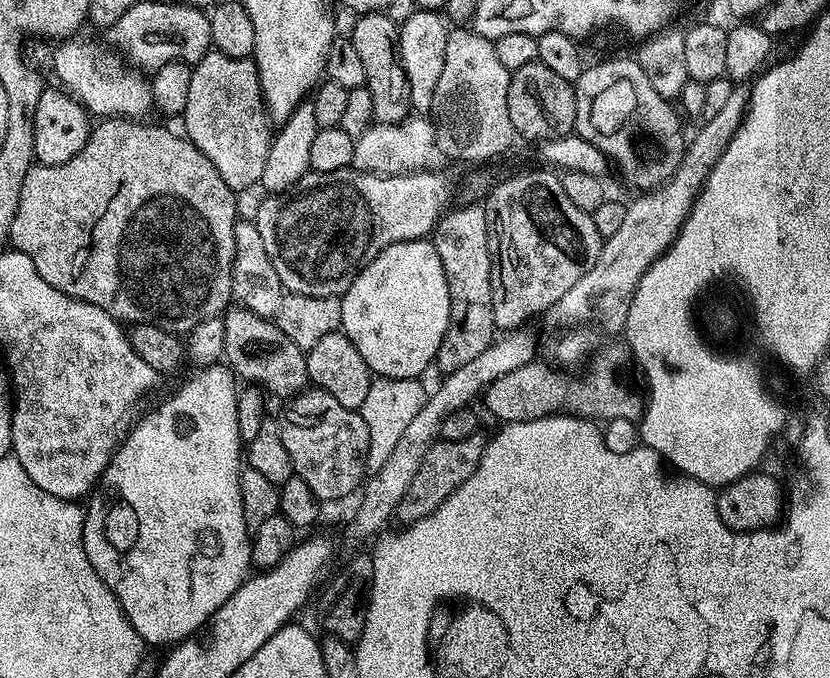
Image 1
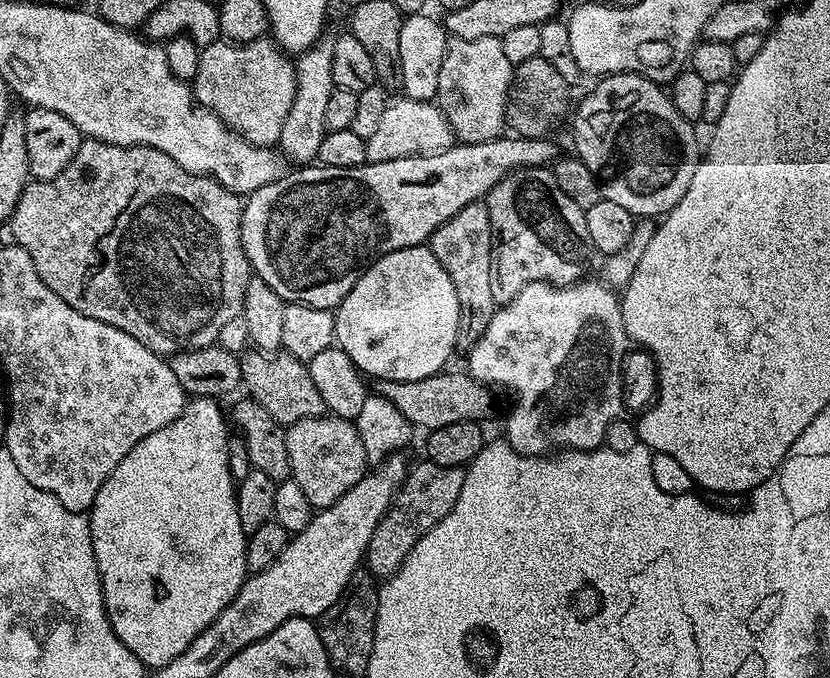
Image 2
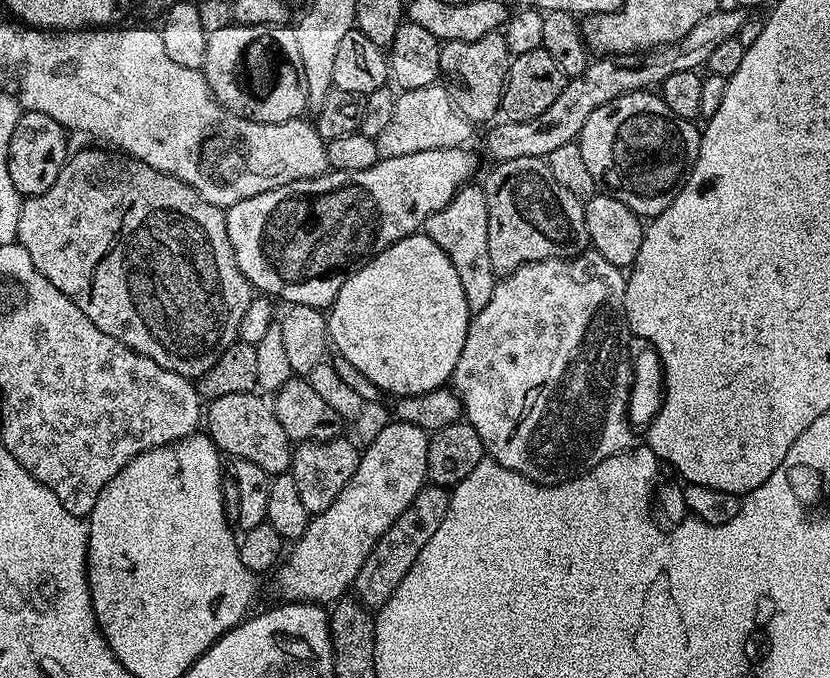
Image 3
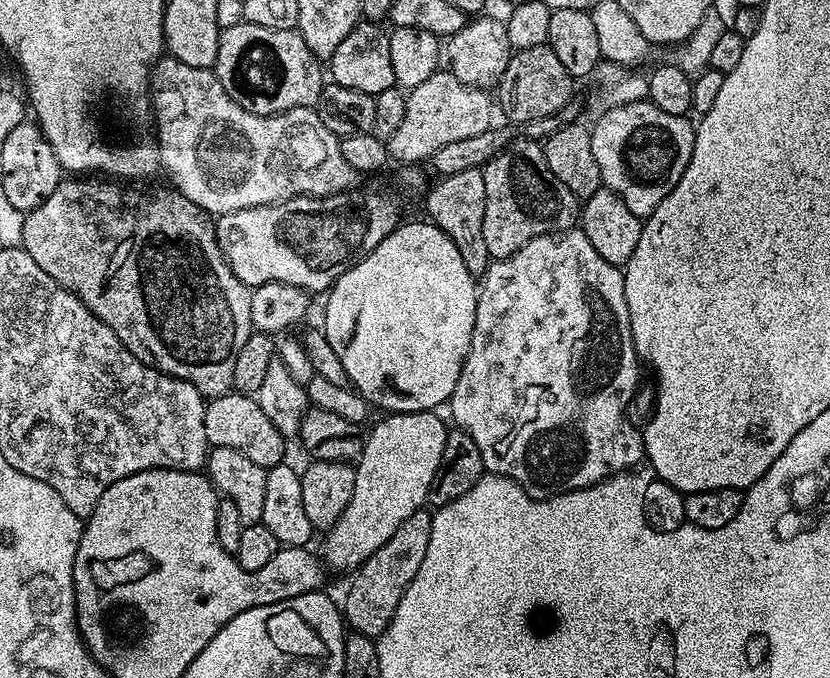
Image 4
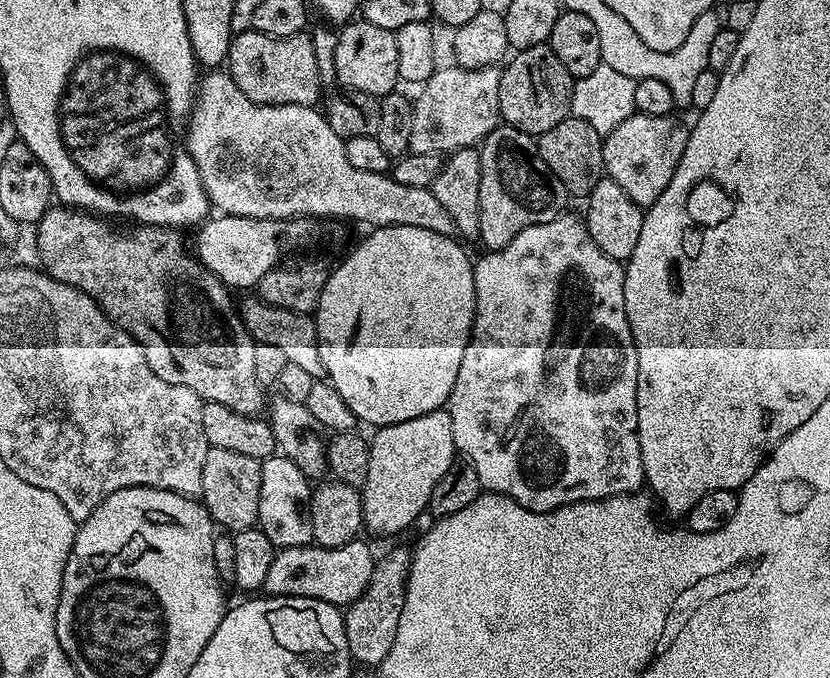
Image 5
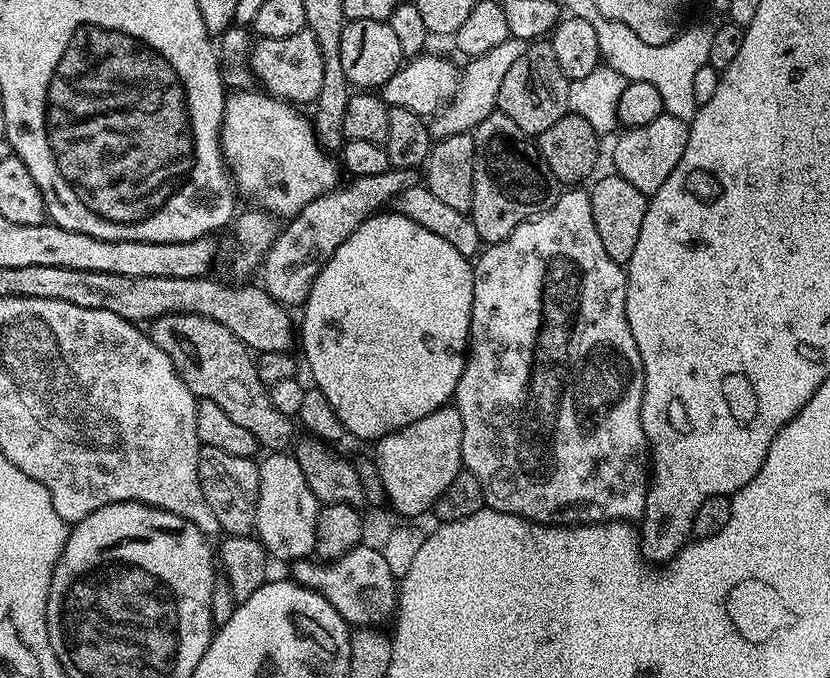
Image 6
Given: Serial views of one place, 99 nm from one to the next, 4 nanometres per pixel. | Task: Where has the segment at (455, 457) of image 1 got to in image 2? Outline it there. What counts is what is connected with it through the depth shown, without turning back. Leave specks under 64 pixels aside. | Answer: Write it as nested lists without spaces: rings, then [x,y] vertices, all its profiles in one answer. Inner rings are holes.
[[[421,459],[421,464],[413,463],[400,491],[392,499],[392,504],[368,543],[366,568],[377,578],[387,578],[400,569],[406,554],[418,546],[418,542],[454,510],[454,502],[458,502],[458,494],[462,490],[465,469],[450,464],[436,464],[433,460]]]

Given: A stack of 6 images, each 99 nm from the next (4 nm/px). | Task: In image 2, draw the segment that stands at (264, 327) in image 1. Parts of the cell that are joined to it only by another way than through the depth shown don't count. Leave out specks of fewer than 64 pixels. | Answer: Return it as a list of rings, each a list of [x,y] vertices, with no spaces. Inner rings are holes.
[[[256,350],[249,351],[241,357],[240,375],[245,389],[249,390],[249,397],[259,402],[279,424],[287,426],[302,418],[318,417],[327,413],[307,365],[288,353],[280,352],[271,358]]]

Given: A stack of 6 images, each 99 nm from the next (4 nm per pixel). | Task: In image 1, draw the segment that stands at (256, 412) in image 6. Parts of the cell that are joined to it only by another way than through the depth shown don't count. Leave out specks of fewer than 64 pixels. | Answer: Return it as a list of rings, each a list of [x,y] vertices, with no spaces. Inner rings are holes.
[[[104,118],[93,127],[92,137],[70,158],[70,162],[62,162],[58,166],[46,166],[33,163],[26,174],[26,182],[22,182],[22,198],[18,198],[18,214],[14,214],[14,226],[10,226],[10,244],[13,249],[30,258],[34,262],[34,270],[54,286],[54,290],[62,290],[70,298],[78,298],[82,302],[90,302],[90,306],[98,306],[106,310],[116,320],[125,325],[153,324],[173,334],[187,334],[206,318],[220,316],[233,303],[232,298],[232,263],[234,262],[234,230],[238,223],[236,217],[237,193],[233,192],[226,182],[222,182],[222,174],[214,170],[214,162],[202,154],[183,135],[170,132],[166,128],[155,128],[148,122],[137,122],[132,118]]]

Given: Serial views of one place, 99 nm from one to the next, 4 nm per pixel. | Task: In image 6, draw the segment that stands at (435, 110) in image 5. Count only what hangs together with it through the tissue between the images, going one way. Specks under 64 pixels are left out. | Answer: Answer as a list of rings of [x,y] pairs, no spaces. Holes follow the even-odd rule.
[[[509,38],[506,42],[494,46],[494,50],[486,50],[486,54],[471,57],[467,61],[468,65],[463,65],[456,93],[431,117],[430,131],[436,140],[442,140],[452,134],[472,132],[489,114],[497,111],[498,89],[502,87],[502,78],[506,78],[510,66],[514,66],[514,62],[522,58],[525,47],[525,41]]]

